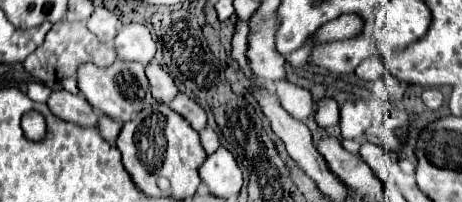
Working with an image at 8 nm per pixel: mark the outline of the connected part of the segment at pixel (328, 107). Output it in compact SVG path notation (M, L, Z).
M322 99L318 105L318 113L316 113L316 121L320 127L332 127L338 125L340 113L338 113L338 103L334 99Z

